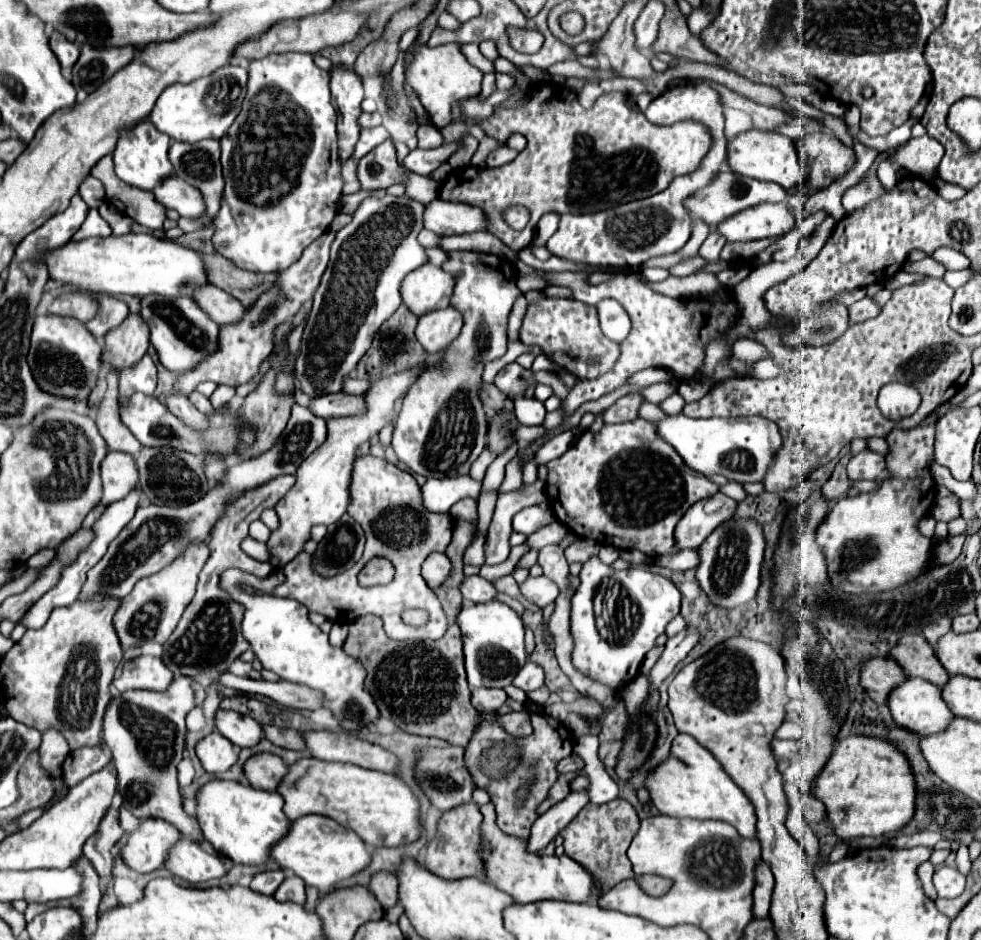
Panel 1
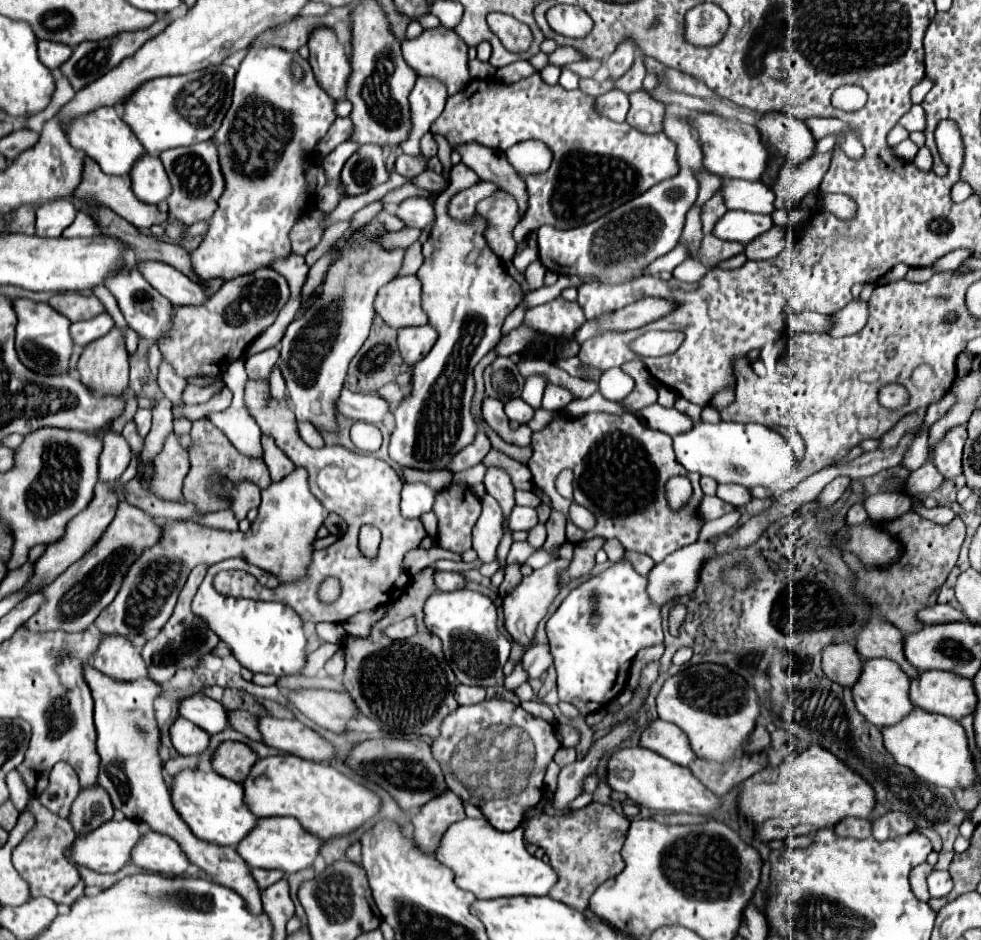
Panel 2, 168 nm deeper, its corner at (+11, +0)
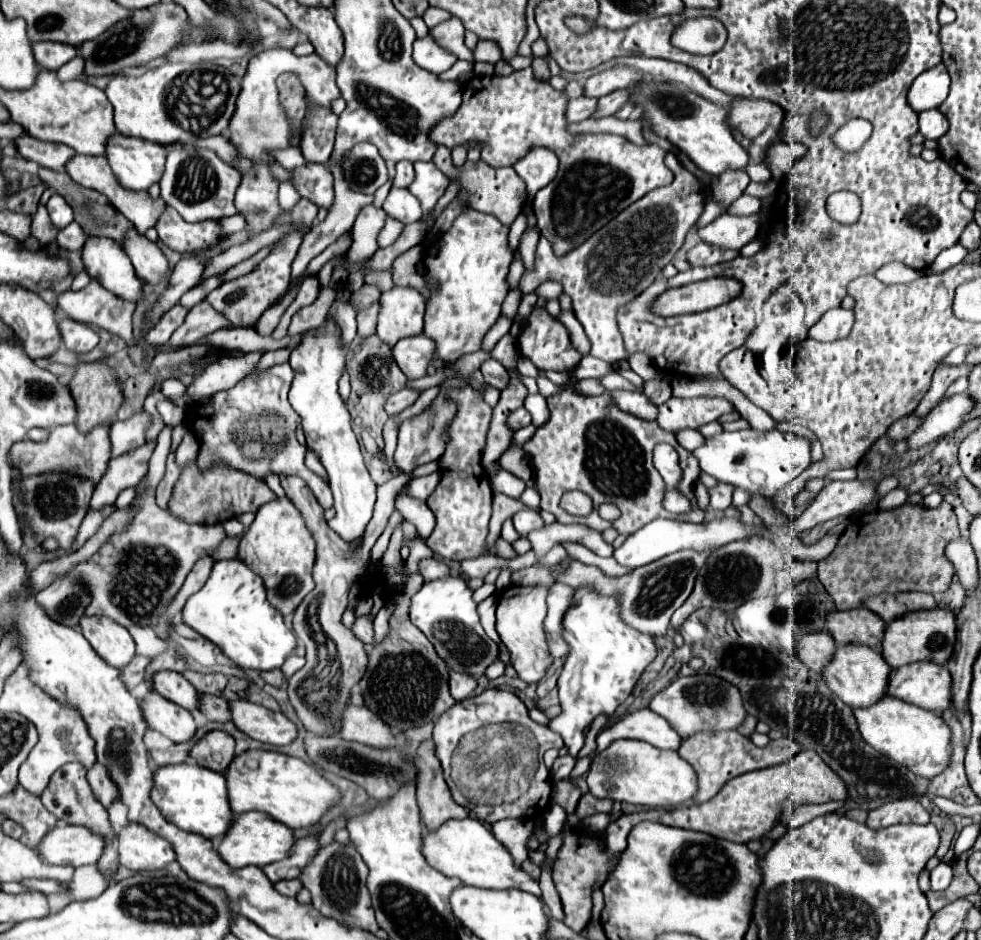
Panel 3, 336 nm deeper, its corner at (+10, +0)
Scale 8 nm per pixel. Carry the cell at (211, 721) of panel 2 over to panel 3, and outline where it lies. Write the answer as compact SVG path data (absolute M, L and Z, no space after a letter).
M157 672L153 678L155 690L163 696L169 698L171 702L183 706L189 712L199 712L201 702L199 702L199 692L191 682L187 682L181 674L177 672Z

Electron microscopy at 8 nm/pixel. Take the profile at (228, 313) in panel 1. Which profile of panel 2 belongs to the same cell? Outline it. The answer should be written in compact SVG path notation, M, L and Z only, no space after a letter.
M144 260L140 262L138 268L140 274L174 306L204 304L206 296L202 294L202 288L196 282L192 282L188 276L184 276L180 270L156 260Z

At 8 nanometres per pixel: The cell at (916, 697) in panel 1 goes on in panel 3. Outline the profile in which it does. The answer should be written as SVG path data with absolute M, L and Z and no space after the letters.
M839 646L831 664L825 668L823 678L827 686L851 708L869 708L887 696L891 666L881 658L881 654L869 646Z

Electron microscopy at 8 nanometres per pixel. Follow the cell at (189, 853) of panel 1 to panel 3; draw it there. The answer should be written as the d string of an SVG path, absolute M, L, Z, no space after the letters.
M129 824L121 830L117 834L117 850L121 864L135 872L163 870L175 862L173 846L143 824Z

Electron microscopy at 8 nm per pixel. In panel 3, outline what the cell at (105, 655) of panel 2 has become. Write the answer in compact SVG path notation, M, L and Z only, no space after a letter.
M81 618L81 632L93 650L113 668L125 668L135 658L131 634L109 618Z

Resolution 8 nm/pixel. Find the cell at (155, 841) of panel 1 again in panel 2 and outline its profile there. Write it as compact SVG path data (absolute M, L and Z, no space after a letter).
M126 818L122 822L108 820L108 822L100 824L98 828L90 830L88 834L76 836L72 846L66 852L66 858L76 866L86 866L94 872L118 872L124 864L130 862L132 846L140 840L140 836L142 836L142 832L138 830L136 822L126 820Z

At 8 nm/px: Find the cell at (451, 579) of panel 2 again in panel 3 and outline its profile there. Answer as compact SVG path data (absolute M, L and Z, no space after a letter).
M431 558L431 560L423 560L419 564L419 572L423 574L425 580L437 580L437 578L447 578L449 576L449 566L443 560Z

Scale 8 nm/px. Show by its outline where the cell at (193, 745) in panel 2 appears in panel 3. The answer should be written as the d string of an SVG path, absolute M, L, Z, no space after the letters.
M149 692L143 698L143 716L149 728L165 734L175 744L189 742L197 732L193 716L185 708L159 696L157 692Z

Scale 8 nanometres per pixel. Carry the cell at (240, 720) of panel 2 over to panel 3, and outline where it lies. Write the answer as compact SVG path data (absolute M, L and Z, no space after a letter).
M203 694L201 696L201 712L209 720L215 720L215 722L231 722L231 710L229 710L229 702L225 698Z

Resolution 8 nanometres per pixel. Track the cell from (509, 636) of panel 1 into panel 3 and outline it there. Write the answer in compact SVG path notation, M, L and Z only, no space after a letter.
M443 578L425 582L423 588L411 600L411 622L421 628L421 632L435 646L437 654L447 662L453 672L473 674L481 678L493 662L499 660L499 646L485 634L477 604L473 600L473 590L463 578Z

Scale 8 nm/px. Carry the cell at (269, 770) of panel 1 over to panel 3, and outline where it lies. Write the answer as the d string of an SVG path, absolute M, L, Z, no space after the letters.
M209 732L189 752L199 766L225 774L235 758L235 740L225 732Z

